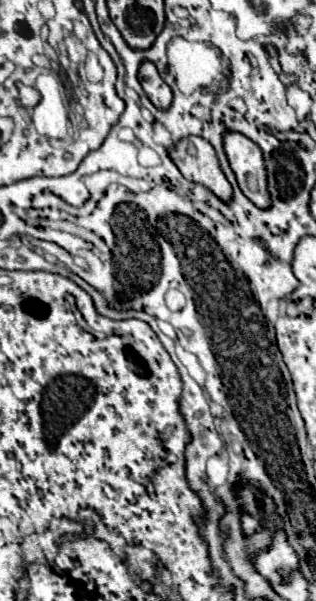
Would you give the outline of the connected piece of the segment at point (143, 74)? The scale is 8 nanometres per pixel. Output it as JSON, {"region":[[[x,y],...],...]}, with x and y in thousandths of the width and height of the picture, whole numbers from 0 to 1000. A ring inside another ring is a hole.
{"region":[[[456,103],[443,110],[443,140],[462,153],[462,160],[475,163],[475,170],[506,180],[506,183],[532,183],[544,173],[544,150],[538,143],[506,130],[494,110],[481,103]]]}

